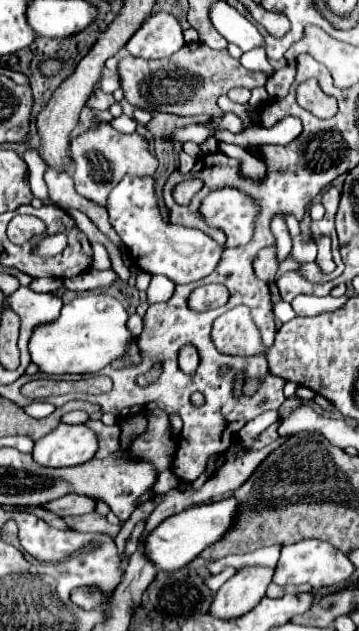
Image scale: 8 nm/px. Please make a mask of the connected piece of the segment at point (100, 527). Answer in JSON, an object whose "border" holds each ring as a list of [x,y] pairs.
{"border":[[[86,514],[86,516],[76,516],[76,518],[68,516],[64,520],[72,530],[78,530],[78,532],[116,536],[118,530],[120,530],[120,525],[108,524],[108,520],[104,516],[100,516],[100,514]]]}

